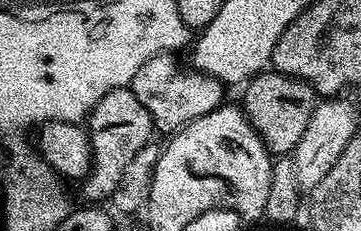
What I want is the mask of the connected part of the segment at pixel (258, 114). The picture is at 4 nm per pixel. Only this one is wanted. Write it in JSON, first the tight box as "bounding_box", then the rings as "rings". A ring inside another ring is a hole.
{"bounding_box":[240,71,316,155],"rings":[[[258,71],[245,82],[240,108],[274,155],[290,155],[300,143],[316,106],[314,88],[299,77],[289,77],[273,71]]]}

